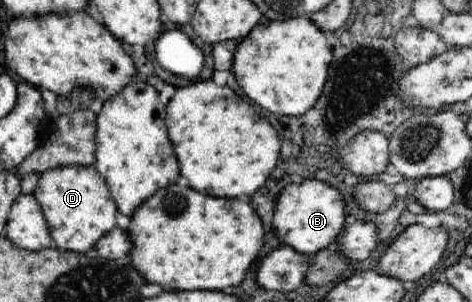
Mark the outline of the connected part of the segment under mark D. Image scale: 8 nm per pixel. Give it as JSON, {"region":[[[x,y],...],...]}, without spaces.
{"region":[[[69,165],[65,168],[49,169],[39,174],[39,179],[32,192],[41,206],[51,238],[59,248],[85,252],[95,248],[101,236],[113,230],[117,206],[105,184],[105,180],[94,166]]]}

